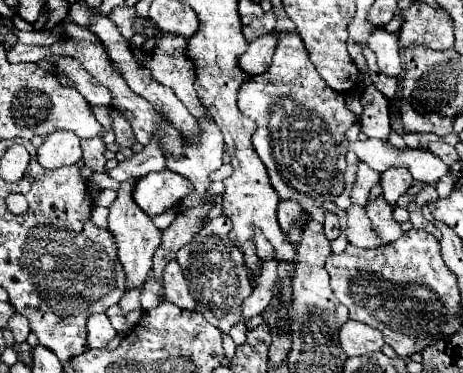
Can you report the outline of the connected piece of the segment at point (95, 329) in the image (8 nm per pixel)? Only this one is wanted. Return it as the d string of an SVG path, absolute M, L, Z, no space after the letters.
M104 313L88 317L88 345L106 347L116 337L116 329L110 325L110 319Z

